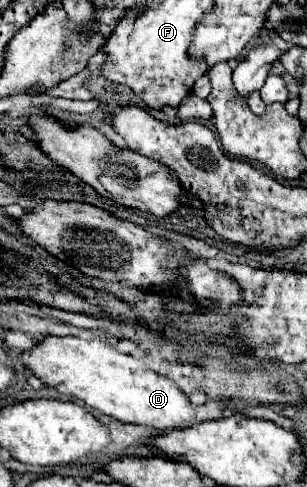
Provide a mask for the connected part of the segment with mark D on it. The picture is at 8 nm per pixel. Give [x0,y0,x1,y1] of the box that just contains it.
[23,337,195,429]

